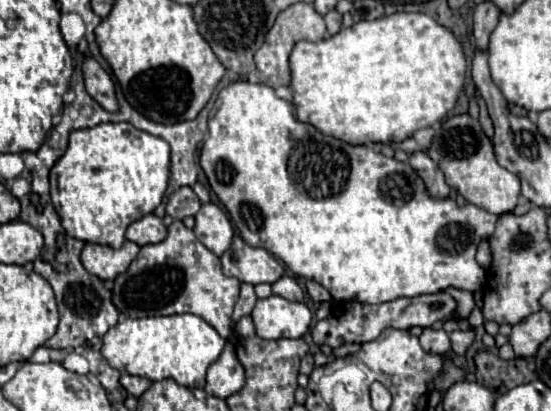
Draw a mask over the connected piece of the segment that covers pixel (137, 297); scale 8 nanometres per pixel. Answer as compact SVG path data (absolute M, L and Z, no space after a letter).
M175 220L169 226L169 234L159 244L147 244L141 248L139 256L133 260L129 270L115 278L113 288L113 304L119 312L123 312L129 318L145 318L145 316L169 316L169 314L195 314L203 318L207 324L211 324L221 338L231 340L235 332L233 324L233 306L239 296L239 280L229 278L221 272L221 260L211 250L207 250L195 236L191 228L187 228L181 220Z

